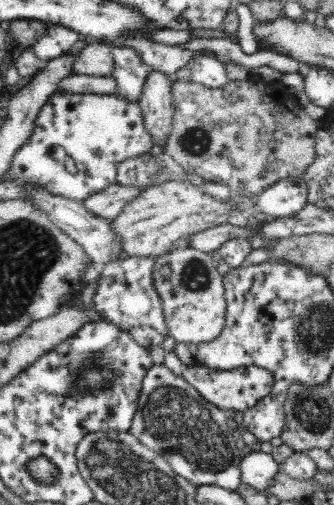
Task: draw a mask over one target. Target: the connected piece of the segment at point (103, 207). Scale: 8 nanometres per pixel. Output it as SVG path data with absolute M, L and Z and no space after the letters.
M114 183L100 192L88 195L82 203L92 214L111 221L127 205L127 202L136 198L144 189L146 186L140 188Z

